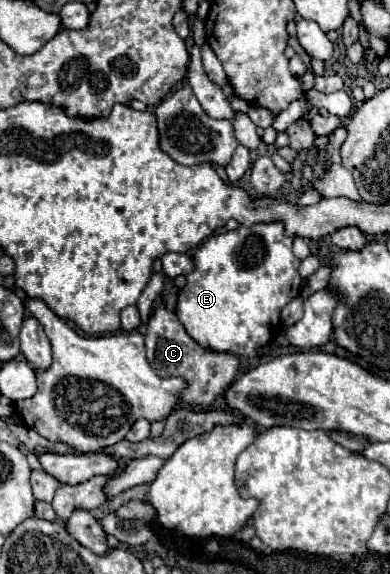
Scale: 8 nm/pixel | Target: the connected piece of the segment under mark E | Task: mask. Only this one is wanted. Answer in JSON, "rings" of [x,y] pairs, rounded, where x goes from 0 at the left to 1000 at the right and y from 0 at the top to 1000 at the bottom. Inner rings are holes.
{"rings":[[[659,389],[644,395],[613,395],[603,402],[572,402],[526,416],[500,444],[500,469],[479,479],[479,497],[454,517],[454,552],[474,577],[526,608],[592,611],[613,622],[664,622],[664,605],[685,605],[715,580],[721,538],[777,503],[777,486],[762,476],[767,451],[746,437],[751,416],[726,409],[715,389]]]}

